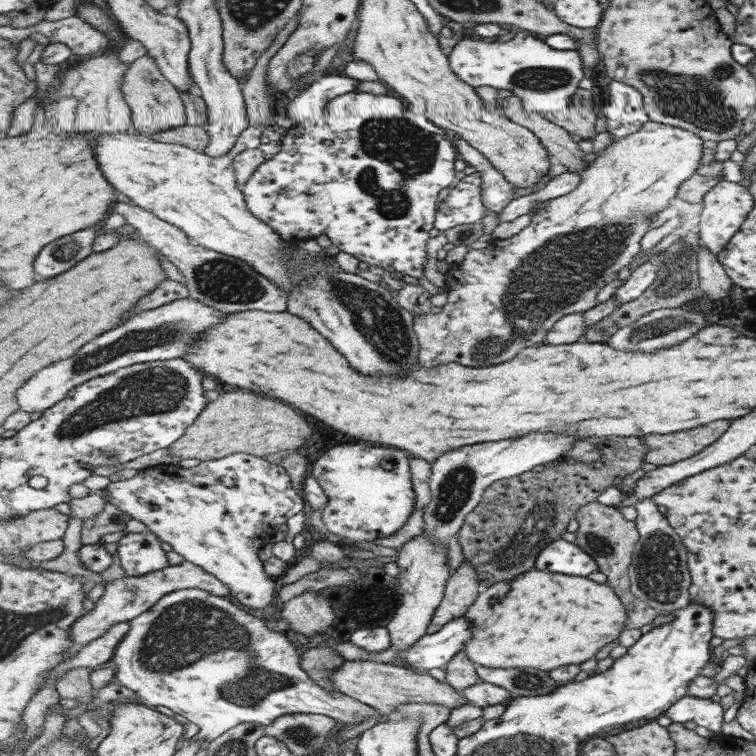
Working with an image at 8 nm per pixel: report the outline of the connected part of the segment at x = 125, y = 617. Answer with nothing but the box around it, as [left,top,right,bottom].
[64,560,231,662]

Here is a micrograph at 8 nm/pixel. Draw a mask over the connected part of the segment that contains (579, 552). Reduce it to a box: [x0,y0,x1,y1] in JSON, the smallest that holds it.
[537,539,599,576]

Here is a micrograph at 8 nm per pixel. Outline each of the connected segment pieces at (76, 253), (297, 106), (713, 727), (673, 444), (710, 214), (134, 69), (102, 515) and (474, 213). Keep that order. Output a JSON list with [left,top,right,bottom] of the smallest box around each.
[[35,226,100,279],[286,75,359,125],[667,694,723,734],[641,420,729,467],[698,180,754,255],[122,54,187,135],[80,490,132,545],[435,172,490,232]]

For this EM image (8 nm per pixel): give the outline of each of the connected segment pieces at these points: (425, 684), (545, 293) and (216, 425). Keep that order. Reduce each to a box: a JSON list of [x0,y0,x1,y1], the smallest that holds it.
[[331,660,471,716],[413,122,701,368],[170,392,313,461]]

